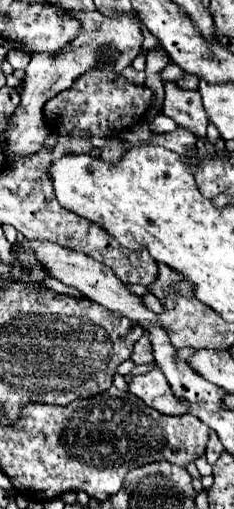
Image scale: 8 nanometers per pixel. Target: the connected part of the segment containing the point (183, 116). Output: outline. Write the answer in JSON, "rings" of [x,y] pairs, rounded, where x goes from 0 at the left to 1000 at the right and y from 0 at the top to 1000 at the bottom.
{"rings":[[[705,163],[705,206],[697,222],[748,234],[756,246],[808,253],[842,265],[842,273],[885,273],[885,226],[859,210],[859,191],[842,179],[765,175],[739,163]]]}

